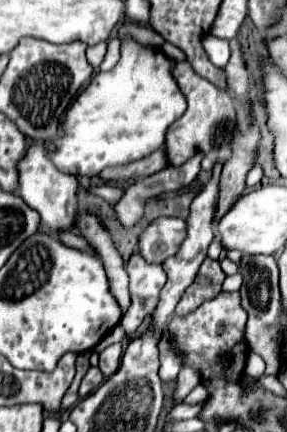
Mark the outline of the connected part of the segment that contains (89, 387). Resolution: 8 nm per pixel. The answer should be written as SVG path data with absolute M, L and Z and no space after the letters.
M91 367L91 369L87 371L87 375L83 377L83 381L81 381L79 397L87 397L87 395L93 393L101 383L103 383L103 373L101 373L97 367Z

